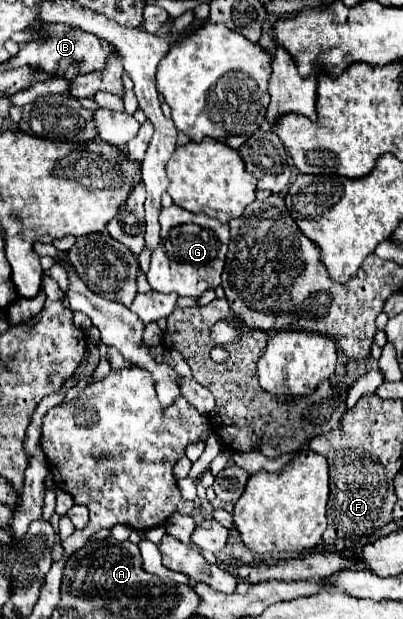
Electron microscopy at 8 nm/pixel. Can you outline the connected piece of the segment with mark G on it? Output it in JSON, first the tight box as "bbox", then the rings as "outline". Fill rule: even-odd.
{"bbox":[146,205,228,297],"outline":[[[176,205],[160,213],[160,247],[152,253],[152,263],[146,273],[150,287],[158,293],[176,293],[186,297],[200,297],[208,289],[220,285],[224,257],[228,251],[228,225],[200,213],[188,213]]]}

